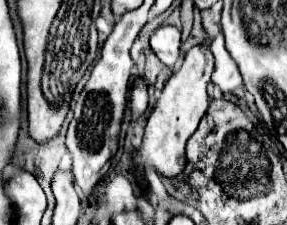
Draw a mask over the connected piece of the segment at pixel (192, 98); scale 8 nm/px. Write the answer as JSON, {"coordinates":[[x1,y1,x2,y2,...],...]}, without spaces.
{"coordinates":[[199,44,193,46,183,60,183,66,167,80,161,98,157,100,147,126,145,126,145,138,139,148,141,166,153,166,163,176,177,176,185,168,185,142,187,138,197,130,199,120,205,116,209,108,209,96,207,96,207,84,211,82,215,58,209,50,209,46]]}

